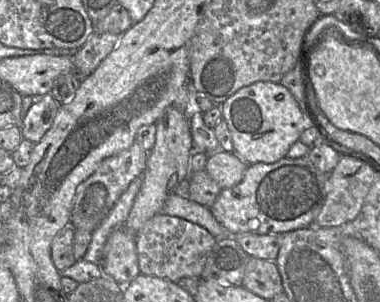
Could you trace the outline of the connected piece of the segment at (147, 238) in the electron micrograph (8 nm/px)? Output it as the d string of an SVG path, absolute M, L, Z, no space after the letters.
M159 213L150 218L136 234L136 251L141 274L170 281L200 278L217 239L204 227L183 218Z

